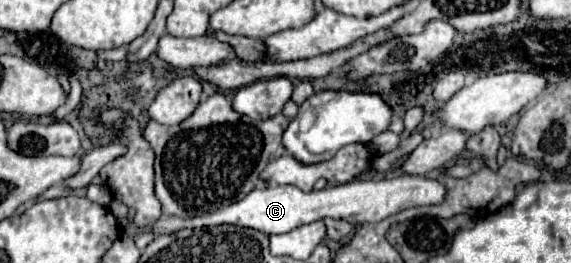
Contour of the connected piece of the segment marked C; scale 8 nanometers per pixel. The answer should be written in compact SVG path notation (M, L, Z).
M394 176L388 180L354 180L346 184L336 184L332 188L302 192L296 186L266 186L264 190L252 190L244 200L230 204L228 208L218 208L208 216L194 216L194 218L178 218L178 216L160 216L154 224L146 226L146 232L152 234L172 234L182 228L202 228L202 226L220 226L232 224L242 228L252 228L264 234L284 234L294 230L296 226L310 224L322 218L338 218L346 220L352 226L366 224L366 222L380 222L400 210L426 206L426 204L440 204L444 200L444 186L438 180L424 178L424 176Z

